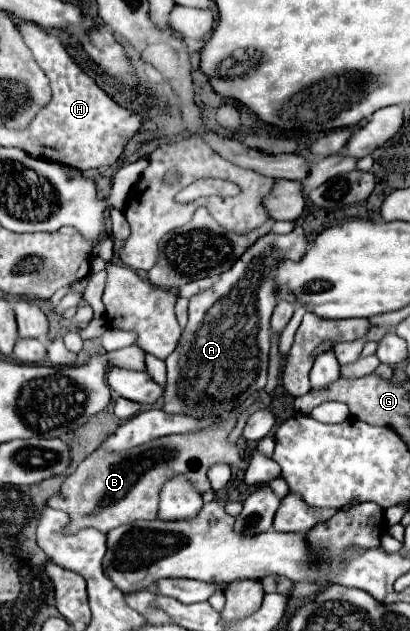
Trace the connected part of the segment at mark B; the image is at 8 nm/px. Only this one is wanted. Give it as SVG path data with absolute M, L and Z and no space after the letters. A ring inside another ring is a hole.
M247 400L243 406L235 408L221 426L205 432L163 436L125 452L97 448L77 466L71 476L65 478L59 494L49 500L49 506L69 514L69 532L77 532L81 528L97 528L101 532L109 532L121 524L135 520L155 520L159 510L159 492L167 480L175 478L175 474L185 474L195 490L199 494L205 494L211 490L207 470L213 464L235 464L239 460L237 446L227 442L227 434L235 426L239 412L249 402L253 400Z

